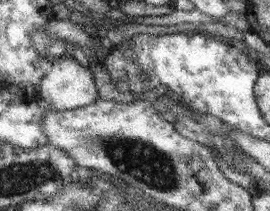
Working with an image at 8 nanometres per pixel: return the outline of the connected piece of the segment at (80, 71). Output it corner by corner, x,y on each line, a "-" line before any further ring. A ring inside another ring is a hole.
70,54
58,58
53,62
52,67
45,78
41,81
39,96
46,98
55,110
75,110
79,107
87,106
99,99
97,88
95,88
95,78
91,70
85,68
76,58

